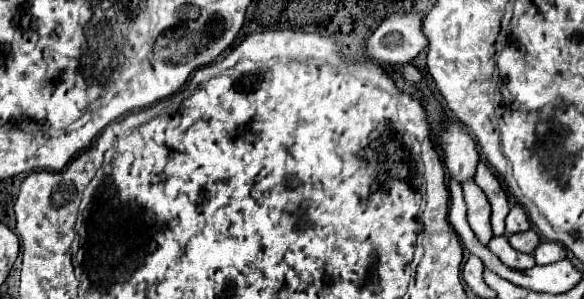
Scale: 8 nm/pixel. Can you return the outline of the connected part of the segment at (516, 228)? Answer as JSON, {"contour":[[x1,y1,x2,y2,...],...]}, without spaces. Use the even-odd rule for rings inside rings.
{"contour":[[515,205,515,207,509,211,505,223,507,223,507,233,509,233,509,235,527,231,527,229,531,227,529,217,527,217,527,213,525,213,525,209,523,209,521,205]]}

